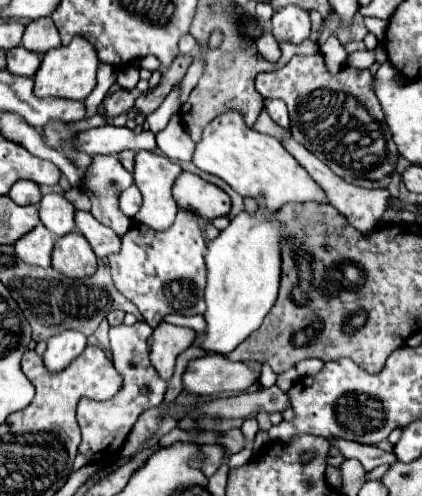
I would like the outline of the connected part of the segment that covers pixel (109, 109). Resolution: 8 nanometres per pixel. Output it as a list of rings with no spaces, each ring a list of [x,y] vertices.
[[[113,85],[109,89],[109,93],[105,95],[103,99],[103,105],[105,105],[105,115],[109,115],[111,119],[125,113],[127,109],[133,107],[135,99],[139,97],[141,93],[137,89],[121,89],[119,85]]]

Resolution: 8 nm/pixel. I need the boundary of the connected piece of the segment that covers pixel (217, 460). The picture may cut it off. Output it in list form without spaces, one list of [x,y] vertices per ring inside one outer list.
[[[201,445],[199,451],[203,451],[203,465],[199,465],[199,469],[203,469],[207,477],[211,477],[217,471],[217,467],[225,463],[223,449],[219,445]]]

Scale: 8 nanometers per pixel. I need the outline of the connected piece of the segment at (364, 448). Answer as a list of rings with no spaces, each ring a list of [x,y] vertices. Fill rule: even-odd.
[[[331,439],[331,445],[337,447],[347,459],[351,459],[351,457],[359,459],[367,471],[371,471],[377,465],[393,465],[397,461],[395,453],[387,453],[373,445],[361,445],[361,443],[353,443],[353,441],[345,441],[345,439]]]

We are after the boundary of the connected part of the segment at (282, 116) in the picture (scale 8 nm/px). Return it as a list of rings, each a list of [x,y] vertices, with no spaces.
[[[273,99],[273,101],[269,101],[269,103],[265,105],[265,109],[269,111],[271,119],[273,119],[277,125],[281,125],[283,129],[289,129],[289,113],[287,113],[287,105],[285,105],[283,101]]]

